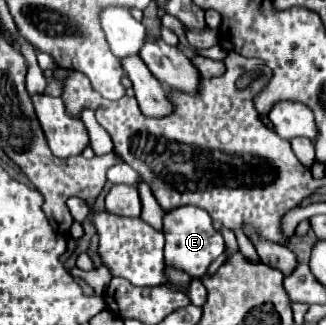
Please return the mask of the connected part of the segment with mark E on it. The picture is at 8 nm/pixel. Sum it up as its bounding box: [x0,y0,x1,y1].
[162,205,224,279]

